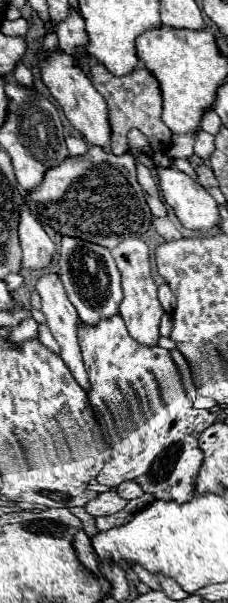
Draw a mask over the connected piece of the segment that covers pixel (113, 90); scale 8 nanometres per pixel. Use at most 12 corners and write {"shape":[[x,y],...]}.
{"shape":[[89,68],[109,104],[113,154],[129,152],[127,132],[149,140],[149,156],[171,146],[157,78],[147,68],[113,76]]}

